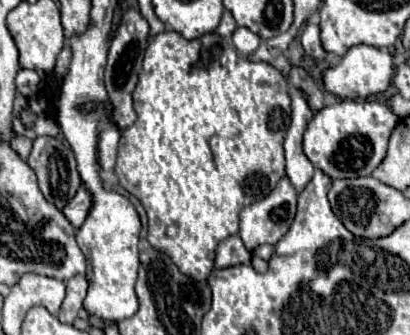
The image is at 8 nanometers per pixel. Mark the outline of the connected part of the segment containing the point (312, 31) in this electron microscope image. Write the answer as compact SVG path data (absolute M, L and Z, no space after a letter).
M307 24L305 32L303 32L303 36L301 36L301 44L303 44L303 48L305 48L305 52L307 52L309 56L313 56L313 58L317 58L317 60L325 60L325 58L327 58L327 52L325 52L325 48L323 48L323 44L321 44L319 32L321 32L319 24Z

